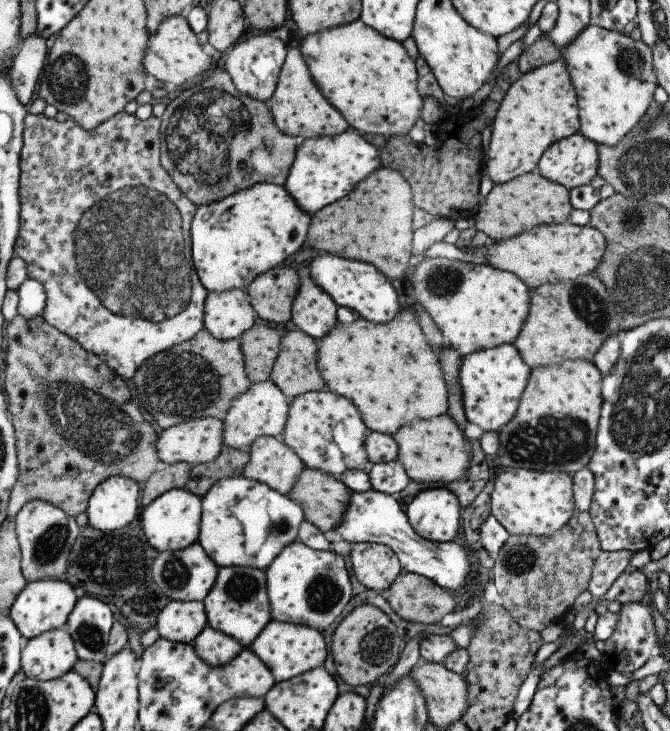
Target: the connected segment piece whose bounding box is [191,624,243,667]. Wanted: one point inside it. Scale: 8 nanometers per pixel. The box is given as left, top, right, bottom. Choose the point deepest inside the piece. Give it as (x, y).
(212, 646)

